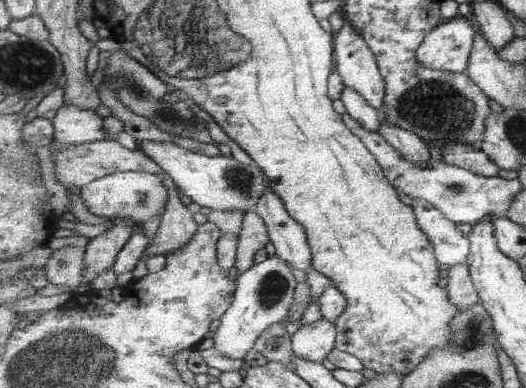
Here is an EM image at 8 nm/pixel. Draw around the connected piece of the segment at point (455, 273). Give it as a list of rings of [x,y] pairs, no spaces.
[[[455,264],[451,266],[446,286],[451,301],[458,305],[458,308],[466,310],[481,302],[481,296],[474,286],[472,275],[467,264]]]

